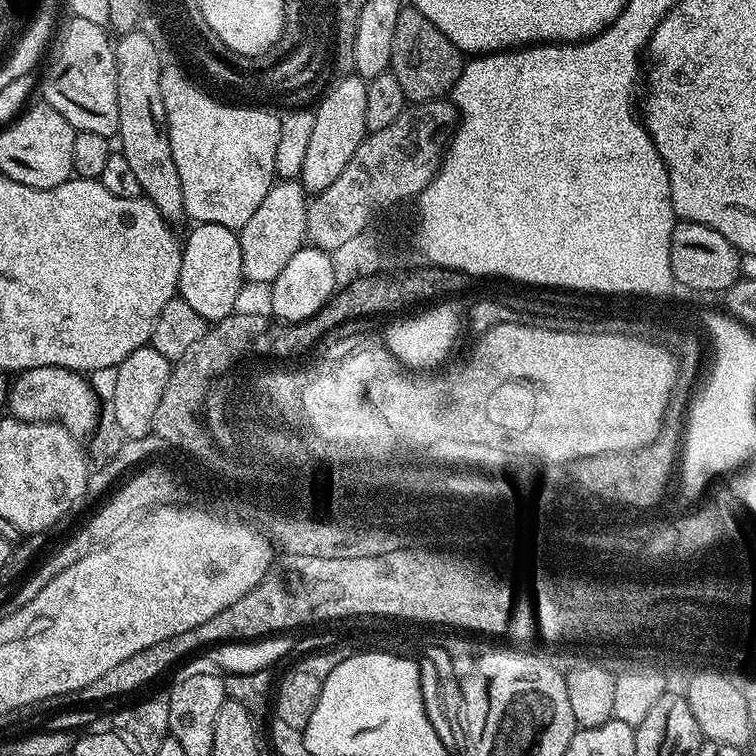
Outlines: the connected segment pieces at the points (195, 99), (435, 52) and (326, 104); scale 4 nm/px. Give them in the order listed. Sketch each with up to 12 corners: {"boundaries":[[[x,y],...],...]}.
{"boundaries":[[[166,71],[185,213],[246,226],[277,179],[280,116]],[[401,7],[390,70],[405,101],[447,97],[466,63],[426,14]],[[340,80],[314,108],[304,191],[326,190],[368,132],[367,83]]]}

